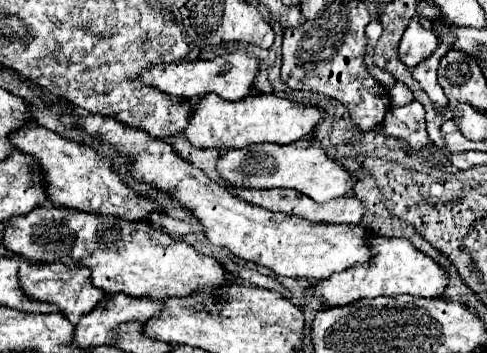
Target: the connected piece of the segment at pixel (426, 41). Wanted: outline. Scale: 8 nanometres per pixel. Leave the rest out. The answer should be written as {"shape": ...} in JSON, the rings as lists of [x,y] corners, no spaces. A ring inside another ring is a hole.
{"shape":[[[415,17],[409,21],[401,45],[399,45],[399,59],[413,69],[417,63],[427,59],[437,49],[437,37],[431,29],[423,27],[421,21]]]}

